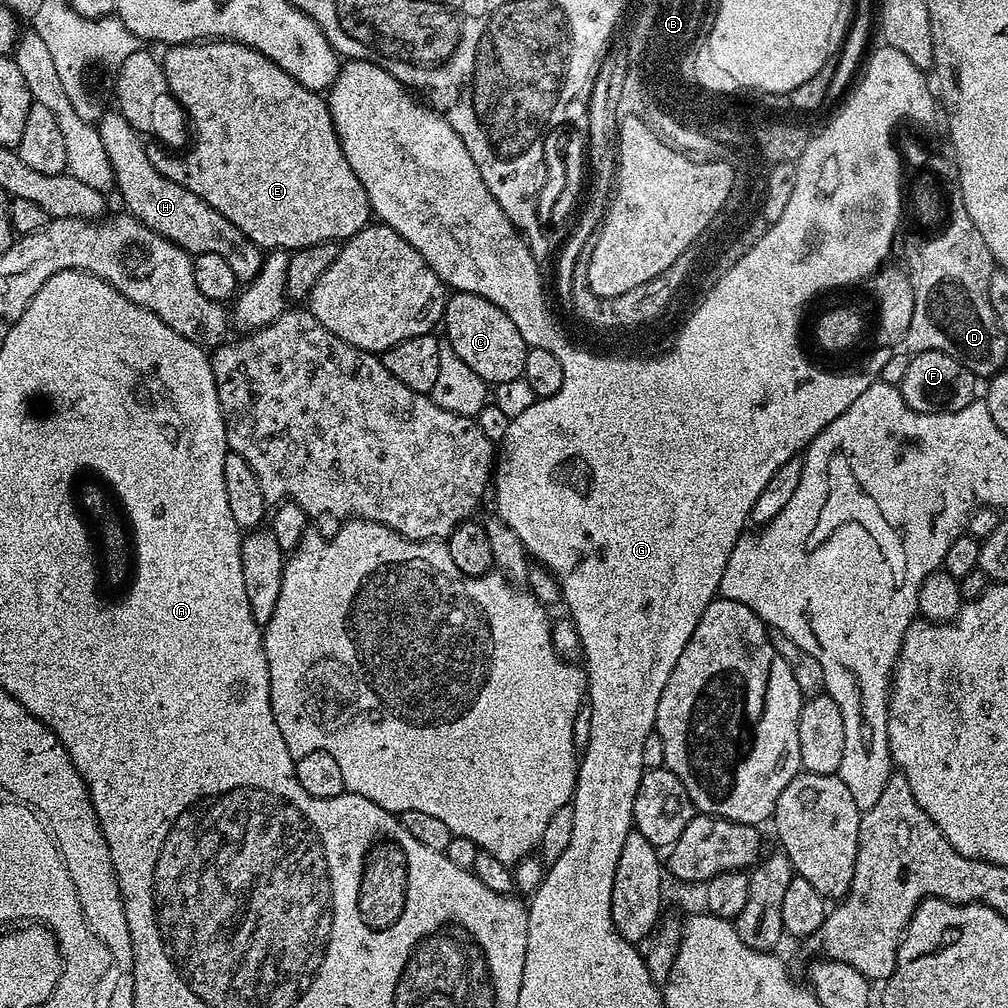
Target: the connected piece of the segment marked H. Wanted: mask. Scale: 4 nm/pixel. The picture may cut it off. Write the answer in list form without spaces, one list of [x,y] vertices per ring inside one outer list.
[[[111,111],[103,113],[98,121],[98,127],[102,146],[106,146],[106,154],[110,158],[110,166],[114,170],[116,179],[114,188],[115,191],[120,191],[120,196],[124,199],[125,206],[128,207],[125,209],[131,215],[137,216],[146,226],[150,226],[150,230],[162,234],[167,240],[174,242],[192,256],[222,254],[222,258],[226,258],[226,262],[230,262],[230,270],[234,270],[237,281],[249,282],[255,278],[265,257],[262,249],[254,242],[250,242],[246,238],[246,234],[242,234],[242,230],[238,230],[238,226],[234,226],[234,222],[230,222],[230,218],[222,218],[222,214],[218,214],[218,210],[214,210],[214,206],[206,206],[206,202],[202,202],[202,198],[198,198],[198,194],[190,194],[190,190],[178,186],[178,182],[170,182],[166,178],[162,178],[162,174],[158,174],[158,170],[154,170],[146,148],[140,145],[142,143],[140,133],[132,129],[130,122],[126,122],[126,118],[121,116],[119,111]]]

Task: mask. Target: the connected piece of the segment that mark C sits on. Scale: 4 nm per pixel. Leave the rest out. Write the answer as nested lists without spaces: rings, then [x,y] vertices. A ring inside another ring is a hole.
[[[453,291],[444,304],[443,328],[443,335],[450,340],[457,357],[488,386],[523,377],[528,344],[518,334],[518,326],[494,302],[478,294]]]

